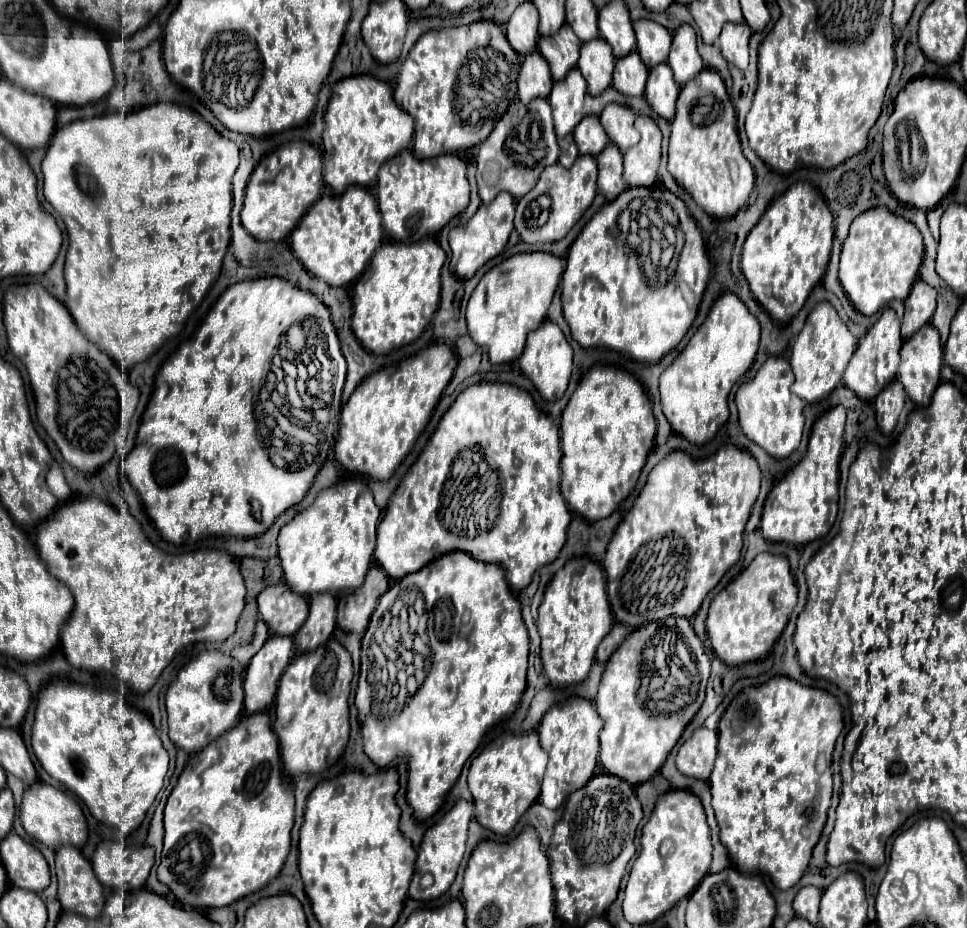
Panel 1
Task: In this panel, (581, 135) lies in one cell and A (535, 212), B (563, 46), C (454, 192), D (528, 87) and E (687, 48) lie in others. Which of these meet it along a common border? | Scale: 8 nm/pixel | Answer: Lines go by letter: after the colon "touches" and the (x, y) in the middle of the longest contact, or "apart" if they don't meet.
A: touches (587, 154)
B: apart
C: apart
D: apart
E: apart

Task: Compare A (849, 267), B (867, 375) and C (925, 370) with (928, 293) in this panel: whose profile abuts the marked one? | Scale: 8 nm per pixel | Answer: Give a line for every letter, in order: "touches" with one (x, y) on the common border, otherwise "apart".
A: touches (910, 289)
B: touches (900, 331)
C: touches (917, 330)

